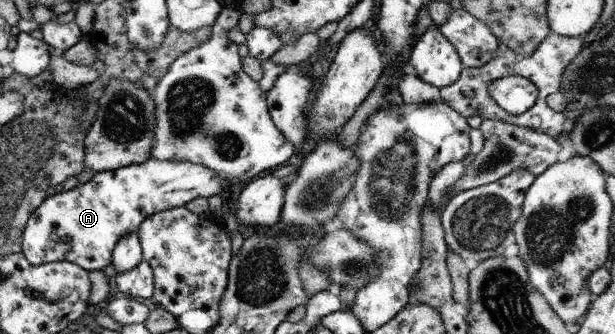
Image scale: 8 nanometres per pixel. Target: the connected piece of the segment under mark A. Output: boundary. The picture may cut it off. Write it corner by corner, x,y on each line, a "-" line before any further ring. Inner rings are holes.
149,158
140,164
130,165
124,168
119,168
115,171
102,171
95,173
92,180
89,180
86,184
79,185
73,190
64,191
59,190
54,196
49,196
30,216
26,223
25,229
22,233
22,254
27,258
27,261
33,265
43,265
44,263
53,263
58,261
68,261
78,265
80,268
91,271
103,271
103,268
112,264
112,253
115,246
119,243
119,240
127,234
138,231
139,226
152,215
159,212
164,212
176,207
185,207
186,204
195,198
204,197
209,199
211,196
219,195
221,191
225,189
232,190
235,185
229,185
223,183
210,169
205,166
194,164
191,162
182,161
159,161
153,158

